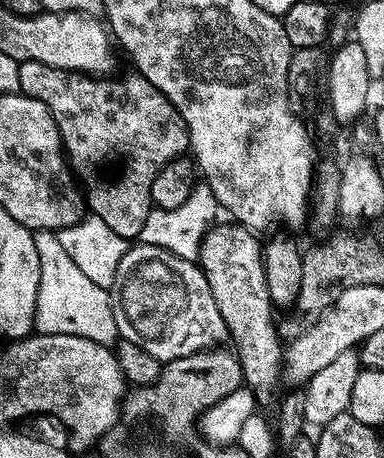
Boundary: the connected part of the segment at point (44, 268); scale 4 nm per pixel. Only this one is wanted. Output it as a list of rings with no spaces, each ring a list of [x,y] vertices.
[[[38,231],[35,243],[41,263],[41,280],[37,287],[36,331],[40,334],[75,334],[75,338],[91,338],[91,342],[116,345],[119,337],[108,291],[95,286],[95,282],[91,282],[91,278],[87,278],[87,274],[83,274],[83,270],[79,270],[75,262],[71,262],[67,250],[63,250],[63,245],[59,243],[56,231]]]

